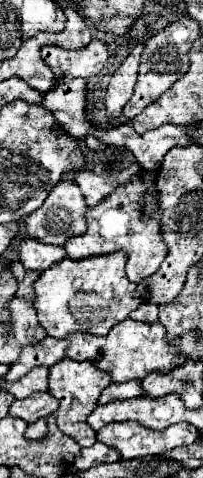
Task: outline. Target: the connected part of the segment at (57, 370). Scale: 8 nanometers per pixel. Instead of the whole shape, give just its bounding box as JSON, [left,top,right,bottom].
[49,359,111,447]

